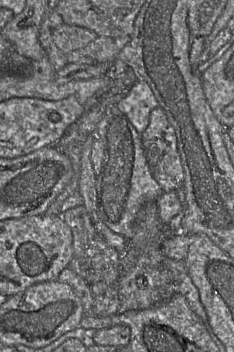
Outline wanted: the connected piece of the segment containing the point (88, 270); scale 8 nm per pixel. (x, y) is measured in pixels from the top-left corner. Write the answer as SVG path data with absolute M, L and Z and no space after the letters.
M84 205L76 206L65 212L61 212L60 216L70 227L73 236L73 256L68 267L90 285L99 281L103 281L109 286L115 286L120 276L121 254L116 249L109 246L101 234L96 231Z

